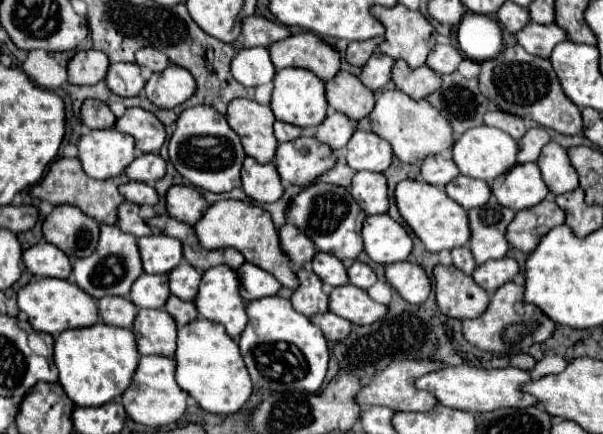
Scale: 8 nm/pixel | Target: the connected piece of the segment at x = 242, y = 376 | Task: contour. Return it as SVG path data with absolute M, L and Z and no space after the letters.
M195 319L181 327L177 331L175 361L175 379L179 387L187 391L209 413L235 413L245 405L251 395L253 385L239 355L239 347L217 323L209 323L207 319Z

